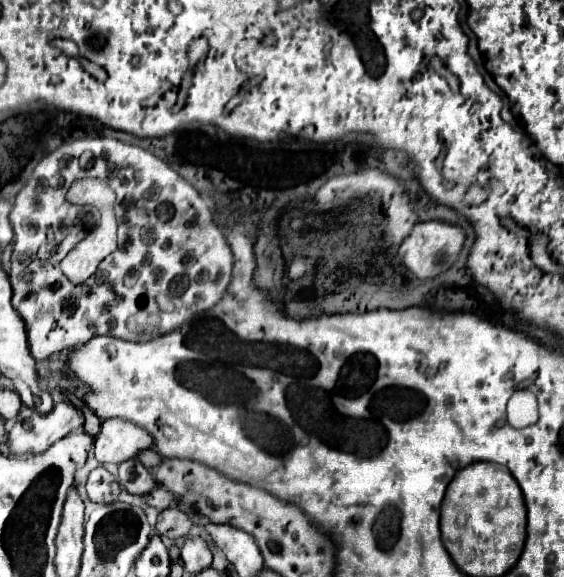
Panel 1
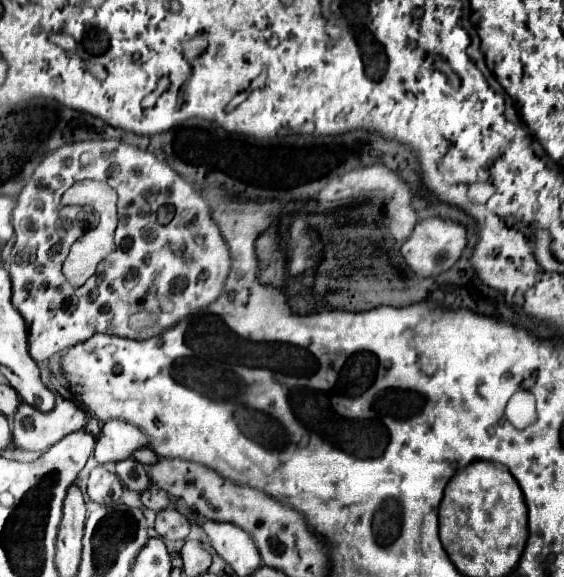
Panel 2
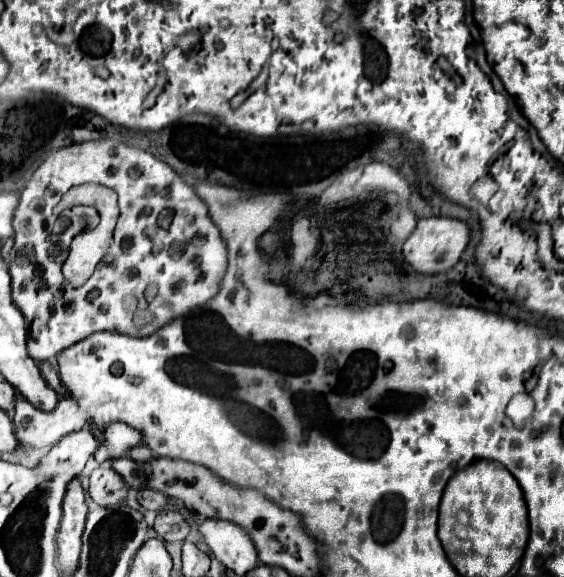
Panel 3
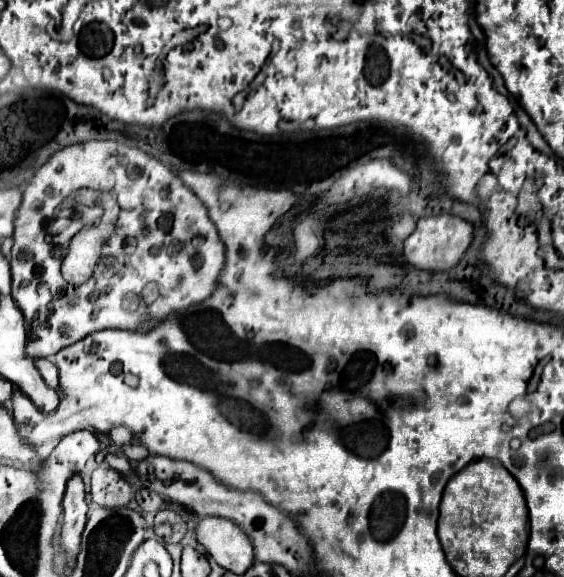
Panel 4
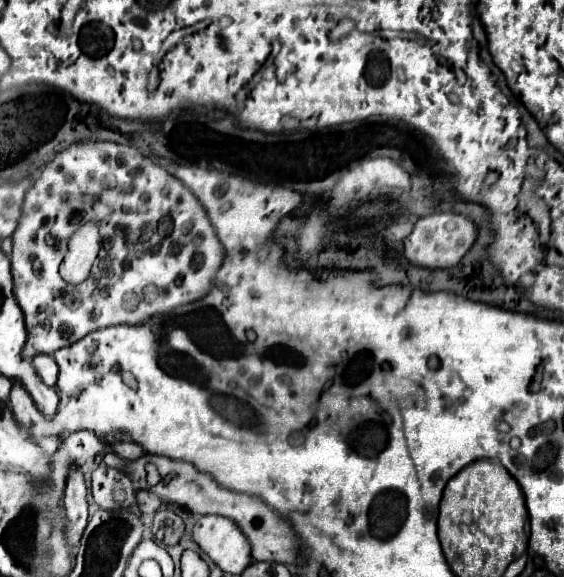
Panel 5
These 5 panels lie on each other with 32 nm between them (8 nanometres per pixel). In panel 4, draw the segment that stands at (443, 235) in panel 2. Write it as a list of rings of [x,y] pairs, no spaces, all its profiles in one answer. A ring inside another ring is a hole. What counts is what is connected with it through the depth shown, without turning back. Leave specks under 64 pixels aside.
[[[452,214],[426,216],[418,220],[416,230],[404,240],[404,256],[412,266],[420,270],[430,270],[430,272],[450,270],[460,262],[462,254],[472,244],[472,238],[474,238],[472,224],[460,216],[452,216]]]

